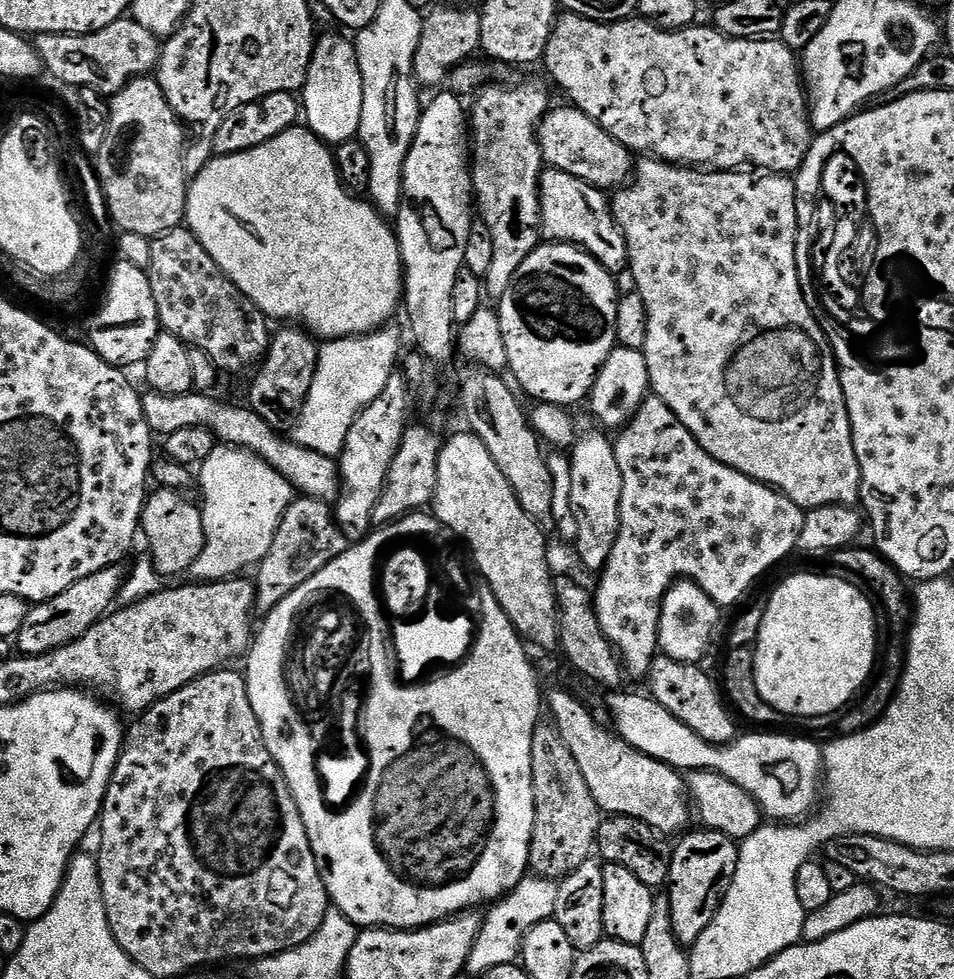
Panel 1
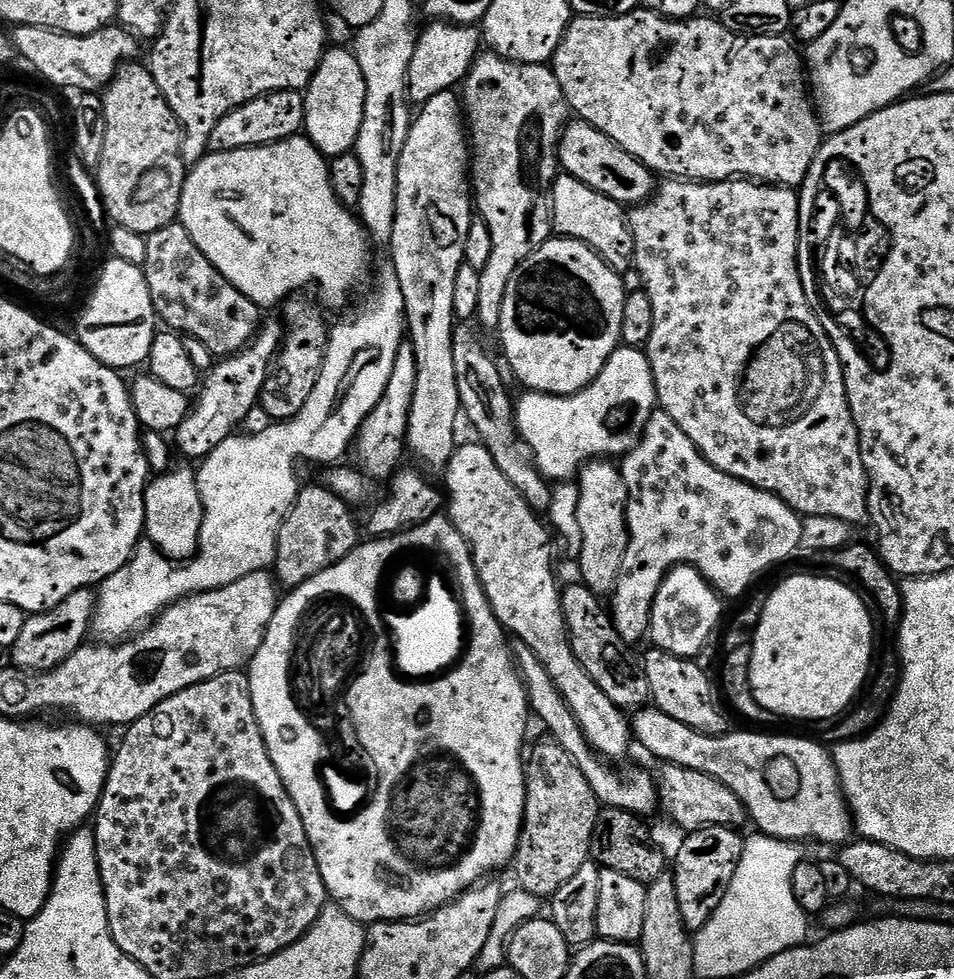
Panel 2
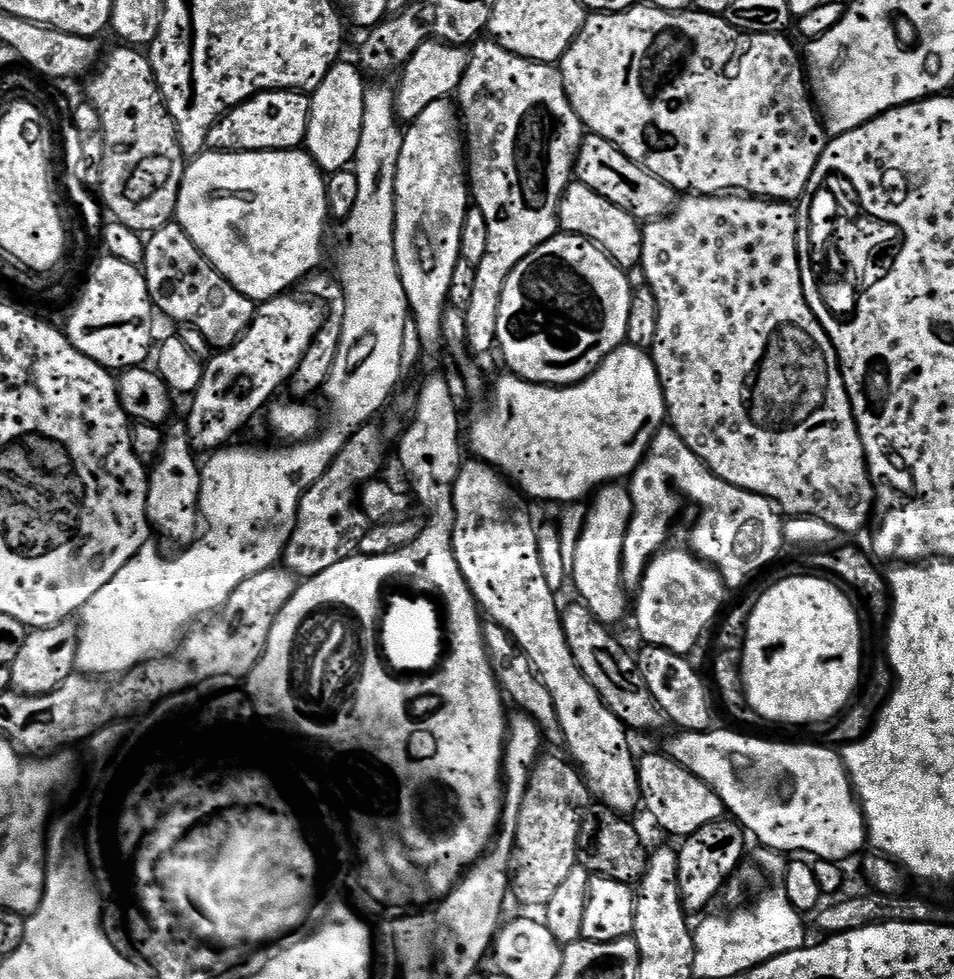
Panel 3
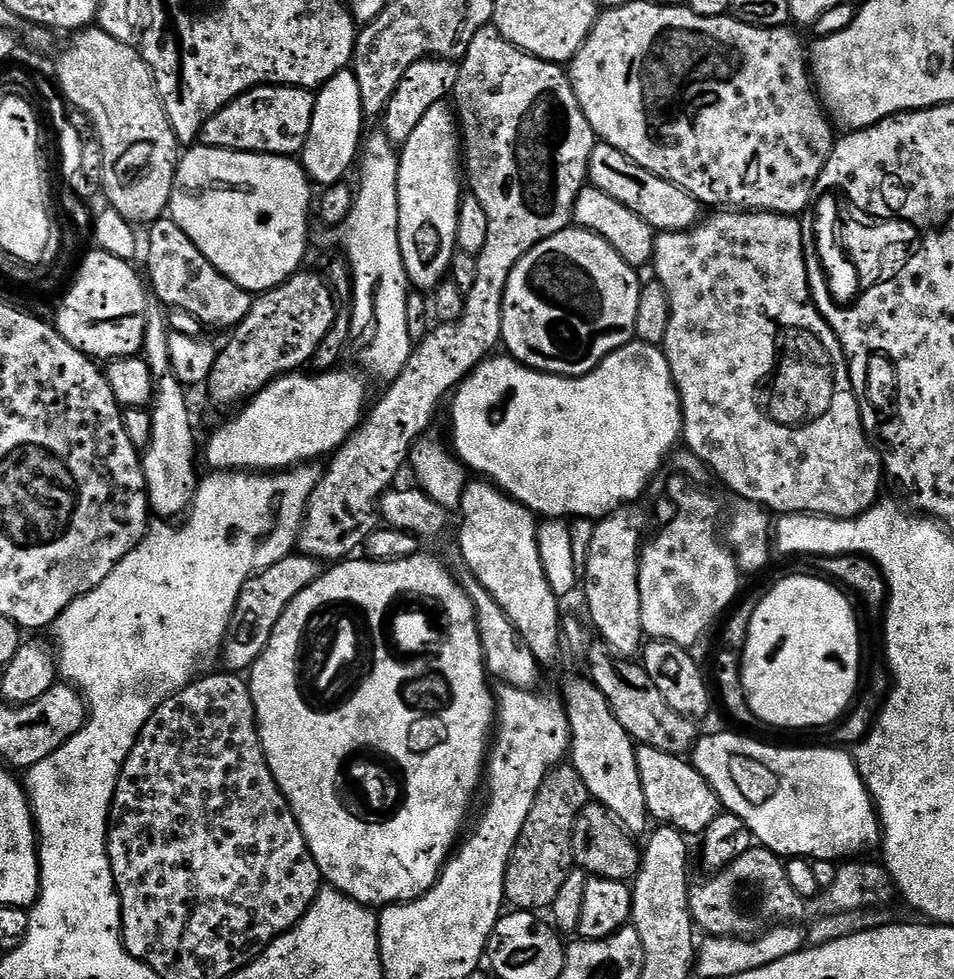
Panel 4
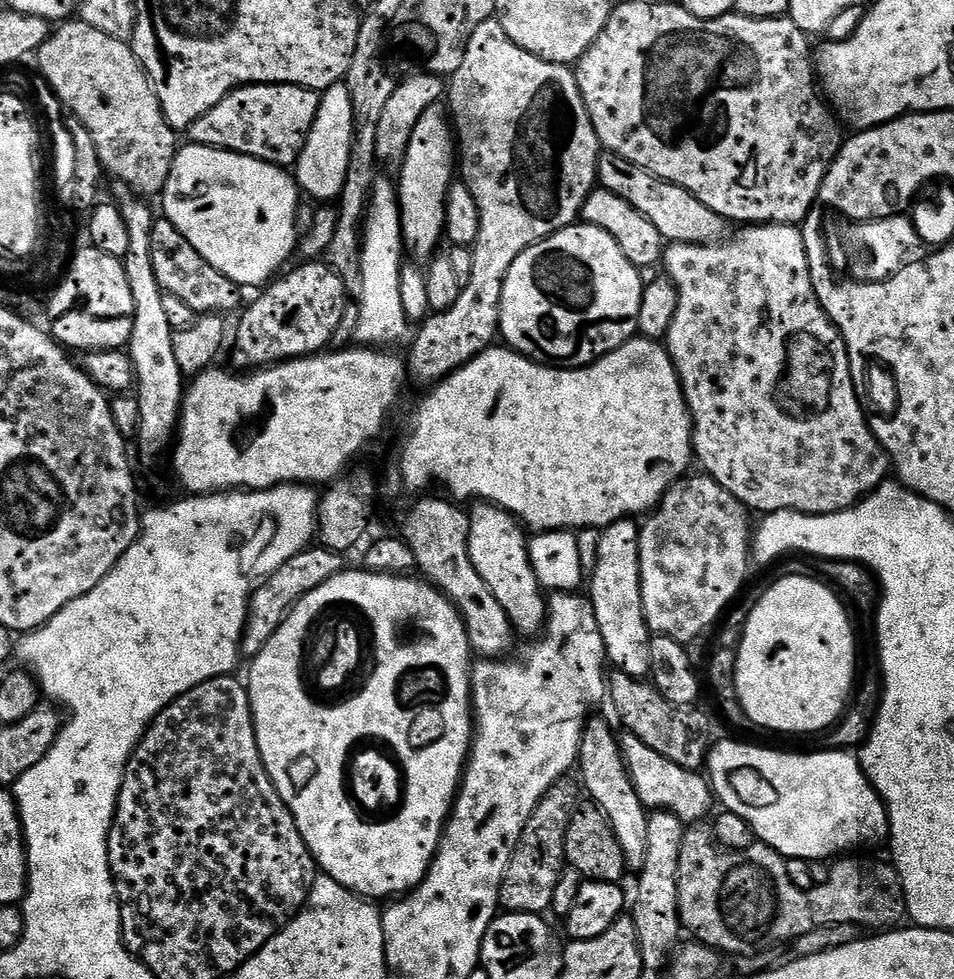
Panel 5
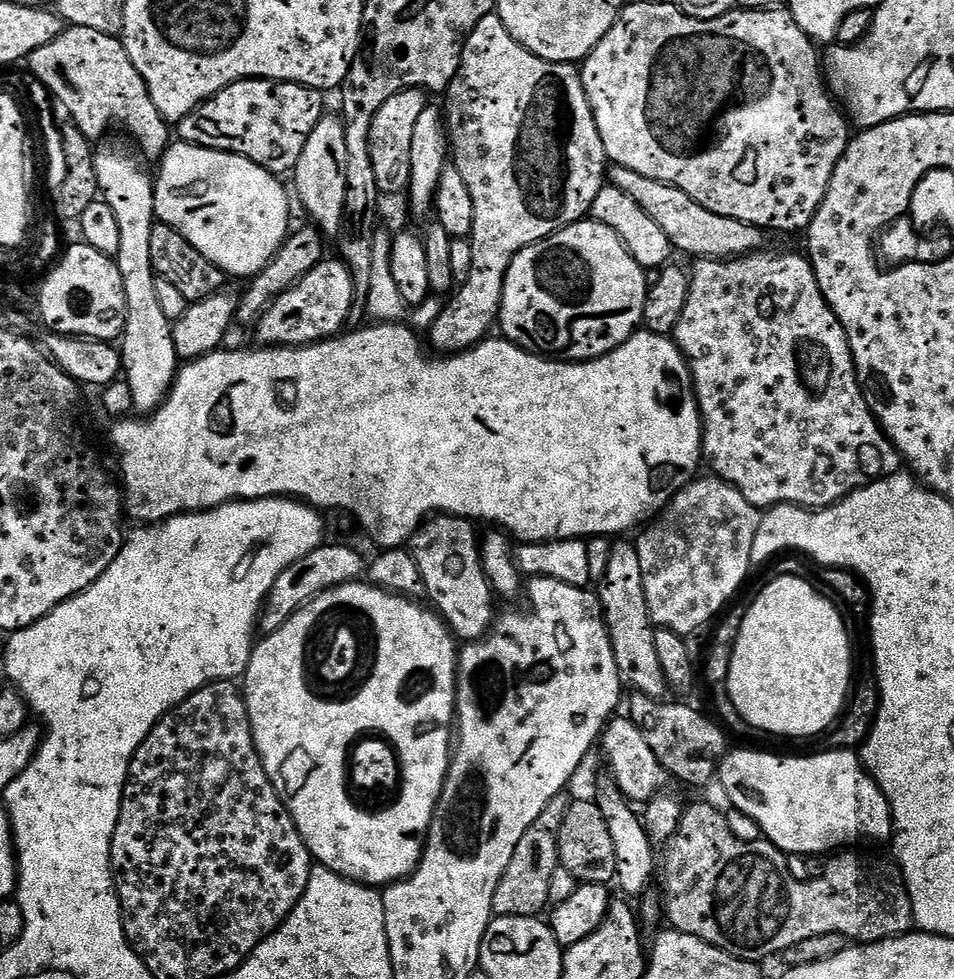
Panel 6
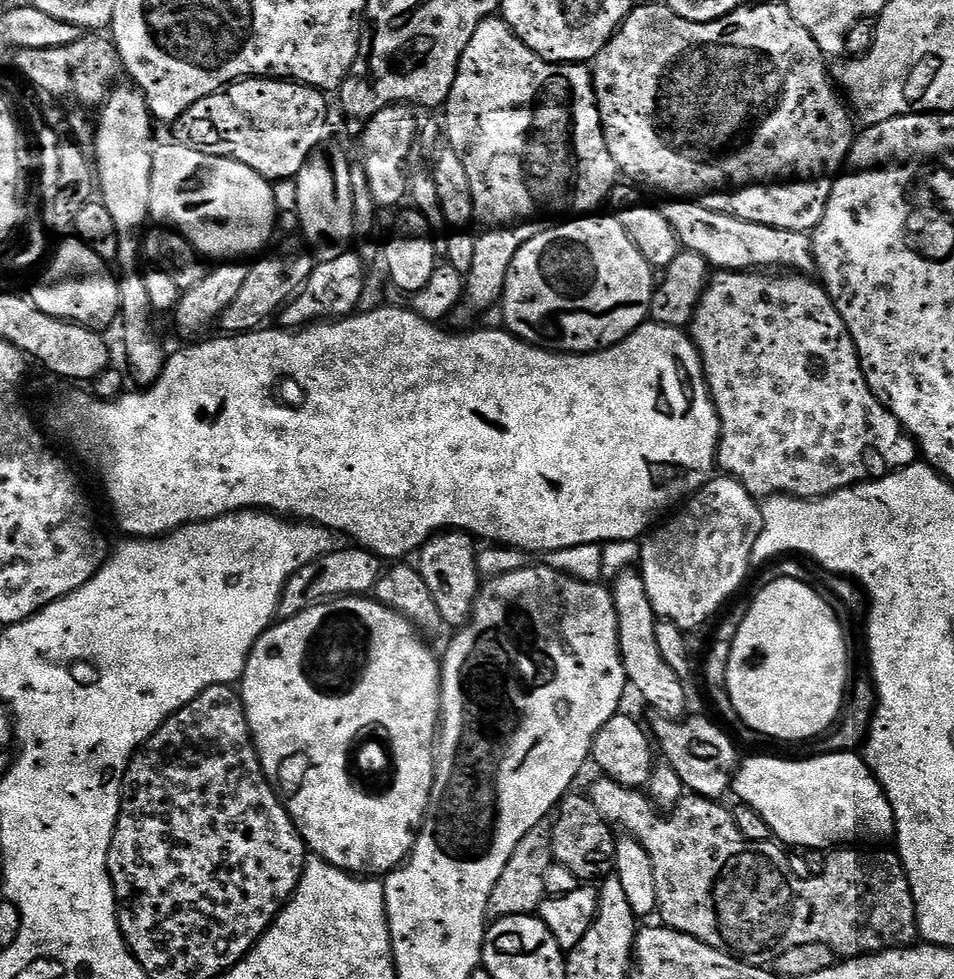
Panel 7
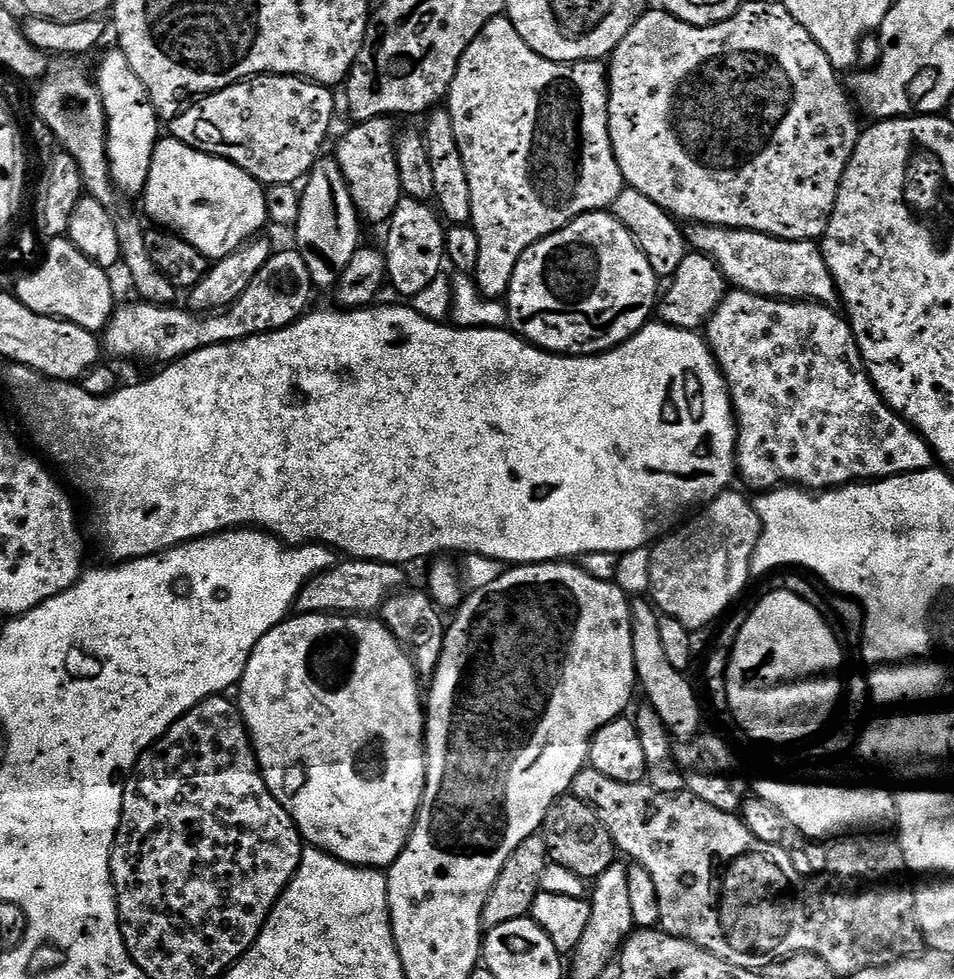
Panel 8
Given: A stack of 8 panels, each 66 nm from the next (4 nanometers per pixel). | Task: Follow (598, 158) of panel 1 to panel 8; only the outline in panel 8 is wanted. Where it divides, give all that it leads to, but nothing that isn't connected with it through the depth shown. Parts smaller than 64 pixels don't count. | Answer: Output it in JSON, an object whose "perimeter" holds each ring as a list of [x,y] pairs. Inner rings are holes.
{"perimeter":[[[692,222],[687,225],[686,235],[688,243],[697,252],[705,252],[708,256],[712,256],[720,269],[724,272],[724,278],[728,281],[729,285],[733,289],[741,292],[753,292],[756,296],[770,296],[777,300],[803,300],[805,302],[815,302],[817,304],[826,304],[829,306],[837,303],[838,297],[836,295],[836,283],[834,278],[830,274],[830,270],[826,266],[826,258],[824,257],[823,247],[815,240],[783,240],[777,236],[771,236],[770,234],[762,234],[761,232],[755,232],[754,230],[746,230],[745,228],[723,228],[717,224],[700,224]]]}

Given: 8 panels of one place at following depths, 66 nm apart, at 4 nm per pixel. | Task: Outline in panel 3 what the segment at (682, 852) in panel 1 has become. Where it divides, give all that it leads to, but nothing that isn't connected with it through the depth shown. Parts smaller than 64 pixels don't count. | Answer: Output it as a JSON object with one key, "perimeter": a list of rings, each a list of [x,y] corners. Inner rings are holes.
{"perimeter":[[[735,818],[715,820],[679,845],[678,851],[678,882],[680,893],[684,899],[684,911],[689,914],[700,912],[716,895],[725,891],[736,869],[741,867],[744,851],[748,848],[749,833]]]}

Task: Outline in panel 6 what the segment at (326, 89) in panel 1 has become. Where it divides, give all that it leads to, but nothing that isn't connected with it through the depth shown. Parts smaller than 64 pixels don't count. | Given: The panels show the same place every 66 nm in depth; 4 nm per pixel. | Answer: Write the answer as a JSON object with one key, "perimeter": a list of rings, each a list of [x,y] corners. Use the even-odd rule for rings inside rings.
{"perimeter":[[[339,115],[321,116],[318,126],[314,126],[306,142],[306,150],[302,150],[302,158],[298,158],[294,169],[295,176],[296,192],[312,219],[309,221],[319,228],[325,237],[339,237],[344,226],[346,202],[346,138],[344,121]]]}

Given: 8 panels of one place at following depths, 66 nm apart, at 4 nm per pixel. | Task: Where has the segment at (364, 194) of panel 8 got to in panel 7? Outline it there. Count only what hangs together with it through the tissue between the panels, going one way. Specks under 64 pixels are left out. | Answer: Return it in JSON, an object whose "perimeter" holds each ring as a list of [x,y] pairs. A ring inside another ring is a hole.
{"perimeter":[[[391,104],[374,118],[370,118],[363,125],[364,128],[364,161],[362,167],[364,176],[368,180],[368,189],[374,202],[381,209],[396,208],[407,201],[410,196],[410,167],[408,159],[412,156],[412,147],[418,140],[418,124],[416,128],[415,107],[406,104]]]}

